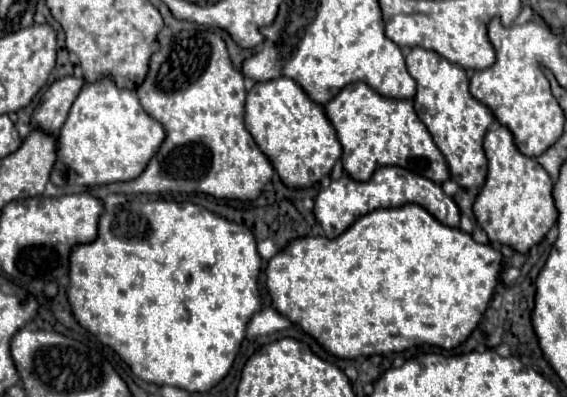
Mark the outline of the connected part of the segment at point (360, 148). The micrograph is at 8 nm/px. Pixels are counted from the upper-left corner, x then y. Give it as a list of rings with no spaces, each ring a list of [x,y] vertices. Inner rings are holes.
[[[353,82],[325,104],[325,114],[343,146],[341,164],[353,180],[369,180],[373,170],[379,166],[399,166],[437,184],[449,178],[447,162],[439,148],[433,144],[425,124],[417,118],[411,100],[385,98],[365,82]]]

